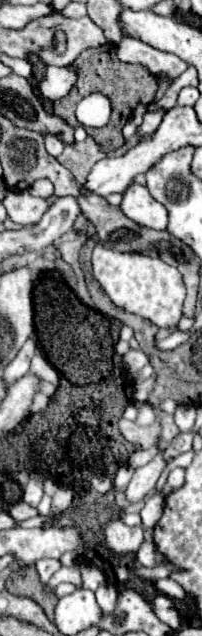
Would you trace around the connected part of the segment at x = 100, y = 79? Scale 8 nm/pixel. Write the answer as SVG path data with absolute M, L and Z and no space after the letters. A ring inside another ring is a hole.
M105 43L101 45L99 49L85 49L71 65L71 69L77 73L77 83L71 87L71 91L57 99L53 103L55 107L55 113L61 115L65 121L71 121L72 125L77 122L75 117L75 110L77 103L87 97L89 93L103 93L109 101L111 101L111 119L105 127L101 129L91 129L87 127L87 133L97 141L97 143L119 143L119 147L123 145L123 125L131 119L131 113L133 109L139 105L139 103L147 103L147 101L153 101L155 99L155 93L159 89L157 81L155 81L155 75L151 75L143 65L131 65L131 63L123 63L119 61L117 53L115 53L115 45L111 43Z

